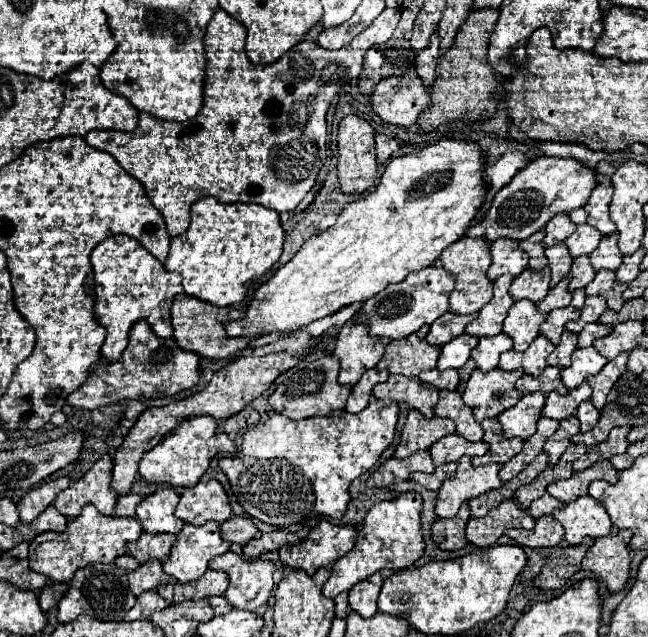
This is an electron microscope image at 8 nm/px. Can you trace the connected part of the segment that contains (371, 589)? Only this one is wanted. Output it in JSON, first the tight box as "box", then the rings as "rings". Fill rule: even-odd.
{"box":[349,574,381,618],"rings":[[[373,574],[367,580],[361,580],[349,590],[349,606],[365,618],[377,614],[377,596],[381,592],[381,576]]]}

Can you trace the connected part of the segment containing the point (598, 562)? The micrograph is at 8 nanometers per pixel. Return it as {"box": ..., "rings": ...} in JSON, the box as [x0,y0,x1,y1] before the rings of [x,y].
{"box":[581,528,631,592],"rings":[[[613,528],[611,534],[593,540],[581,562],[581,568],[603,582],[609,592],[619,592],[629,578],[631,556],[627,544],[631,536],[629,530]]]}

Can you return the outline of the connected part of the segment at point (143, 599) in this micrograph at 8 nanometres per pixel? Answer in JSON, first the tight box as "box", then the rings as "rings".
{"box":[137,590,167,618],"rings":[[[147,590],[141,596],[137,596],[137,606],[143,612],[143,618],[149,618],[155,610],[167,608],[167,602],[155,590]]]}

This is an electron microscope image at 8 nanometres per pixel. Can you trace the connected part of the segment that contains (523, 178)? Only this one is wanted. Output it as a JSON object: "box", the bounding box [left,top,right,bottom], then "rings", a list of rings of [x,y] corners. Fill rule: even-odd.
{"box":[481,156,597,244],"rings":[[[539,156],[521,168],[513,180],[503,186],[491,200],[491,206],[485,212],[481,226],[485,228],[485,242],[491,244],[499,238],[511,240],[527,240],[537,230],[543,230],[545,224],[555,214],[569,214],[575,208],[581,208],[591,190],[597,186],[595,172],[573,160],[573,158],[557,158],[557,156]]]}

